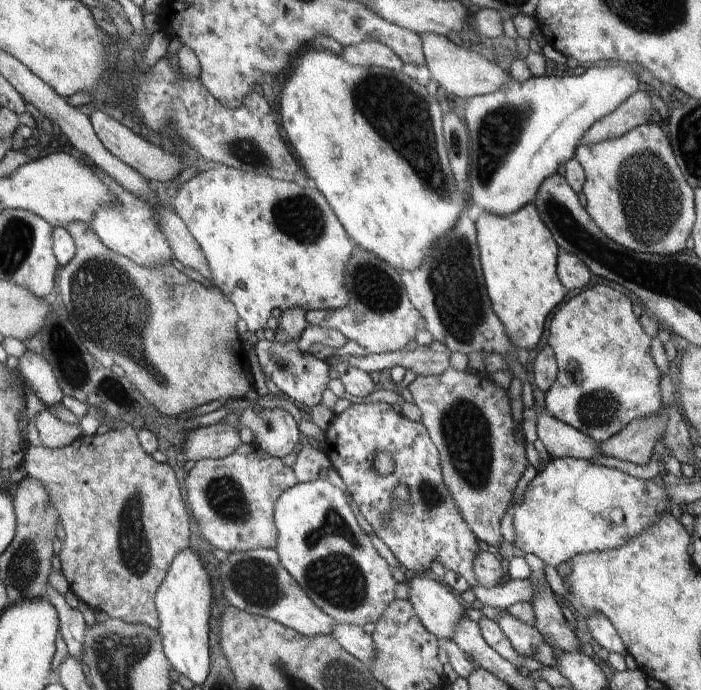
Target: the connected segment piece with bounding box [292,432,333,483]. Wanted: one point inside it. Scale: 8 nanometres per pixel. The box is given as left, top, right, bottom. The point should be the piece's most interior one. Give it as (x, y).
(309, 461)

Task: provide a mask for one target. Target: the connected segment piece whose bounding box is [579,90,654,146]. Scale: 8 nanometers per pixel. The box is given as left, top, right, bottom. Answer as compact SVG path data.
M644 91L632 93L617 109L596 121L581 138L580 145L599 143L606 139L622 136L637 126L650 123L653 104L649 94Z

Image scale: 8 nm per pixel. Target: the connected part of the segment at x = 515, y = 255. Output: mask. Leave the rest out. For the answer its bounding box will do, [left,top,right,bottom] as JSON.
[475,203,566,351]

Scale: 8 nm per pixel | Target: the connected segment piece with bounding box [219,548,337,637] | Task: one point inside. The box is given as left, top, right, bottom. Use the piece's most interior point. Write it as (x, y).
(255, 581)

